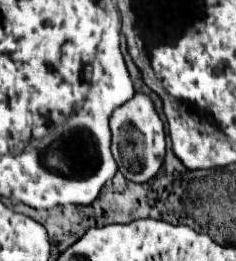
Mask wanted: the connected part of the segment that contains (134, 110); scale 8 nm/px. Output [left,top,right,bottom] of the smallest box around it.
[110,93,166,183]

